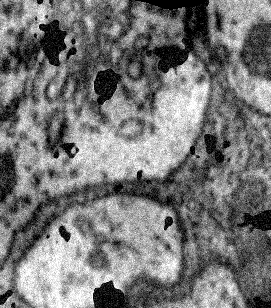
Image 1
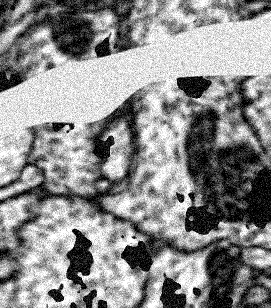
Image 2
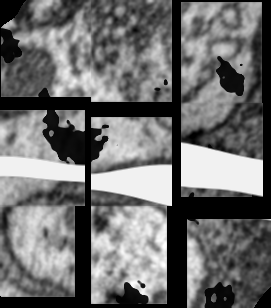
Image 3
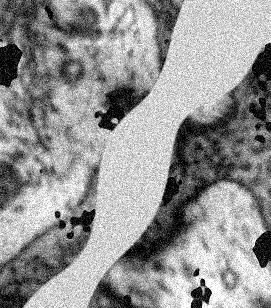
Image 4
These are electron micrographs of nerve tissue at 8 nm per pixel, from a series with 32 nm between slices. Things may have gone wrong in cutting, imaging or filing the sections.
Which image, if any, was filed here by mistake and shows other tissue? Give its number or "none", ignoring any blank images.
2

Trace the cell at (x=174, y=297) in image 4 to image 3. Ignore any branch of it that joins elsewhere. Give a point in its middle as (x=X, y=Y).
(x=119, y=244)

